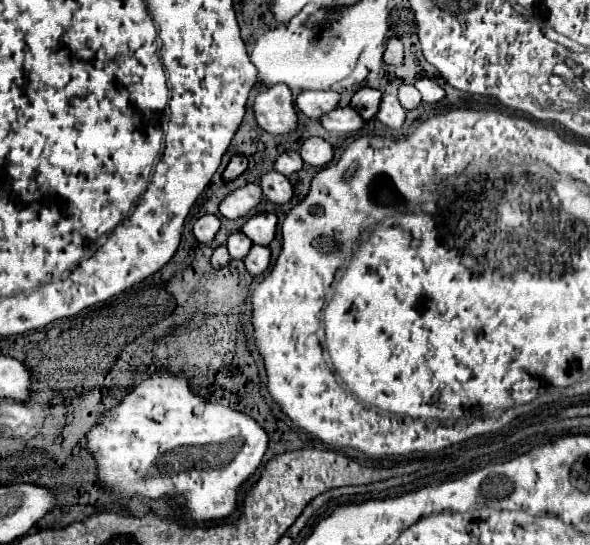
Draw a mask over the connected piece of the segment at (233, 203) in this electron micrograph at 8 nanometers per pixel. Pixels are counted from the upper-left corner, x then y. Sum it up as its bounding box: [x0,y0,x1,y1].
[220,183,264,219]

